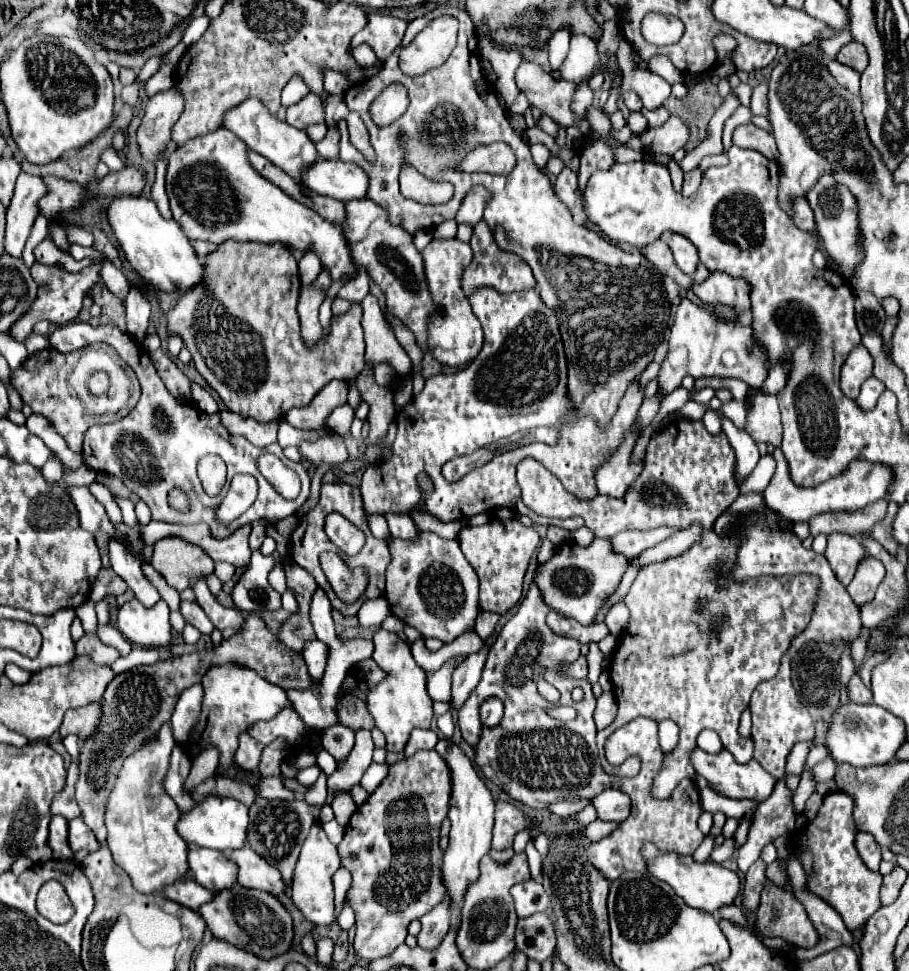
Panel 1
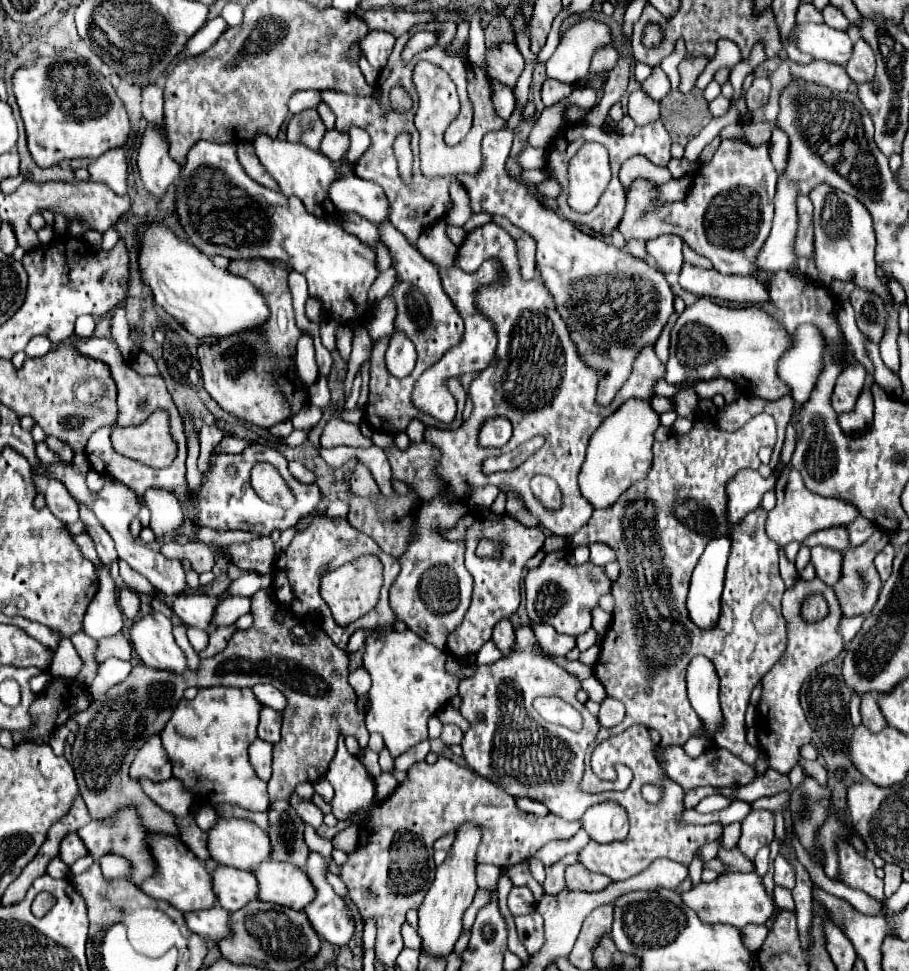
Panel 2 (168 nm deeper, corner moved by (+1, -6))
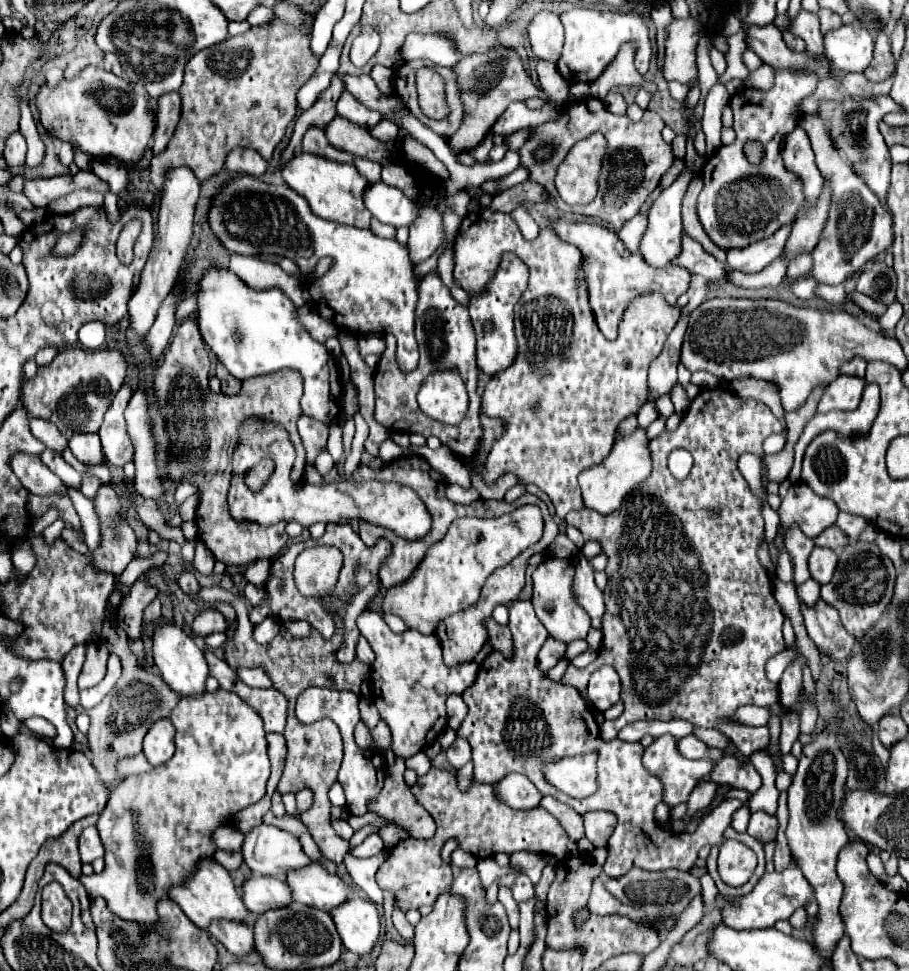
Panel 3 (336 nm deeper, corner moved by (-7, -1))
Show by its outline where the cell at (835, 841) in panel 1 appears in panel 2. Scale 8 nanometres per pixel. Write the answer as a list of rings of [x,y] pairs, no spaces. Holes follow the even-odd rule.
[[[838,843],[838,861],[840,861],[840,881],[852,889],[862,889],[876,899],[884,899],[882,879],[876,877],[872,859],[860,855],[852,845]]]

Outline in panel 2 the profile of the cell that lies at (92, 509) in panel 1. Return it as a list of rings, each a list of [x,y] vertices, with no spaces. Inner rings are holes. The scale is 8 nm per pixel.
[[[32,475],[36,493],[44,493],[46,507],[62,521],[62,523],[76,523],[78,521],[78,503],[72,499],[72,495],[58,483],[56,479],[38,479],[38,475]]]

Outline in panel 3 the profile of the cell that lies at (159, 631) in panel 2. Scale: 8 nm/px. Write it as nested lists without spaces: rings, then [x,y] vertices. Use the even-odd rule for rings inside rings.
[[[158,624],[154,628],[154,636],[152,636],[152,654],[154,654],[154,664],[158,666],[166,684],[170,688],[174,688],[182,698],[204,692],[204,682],[208,678],[208,666],[206,666],[206,660],[202,656],[202,650],[182,630],[182,626]]]

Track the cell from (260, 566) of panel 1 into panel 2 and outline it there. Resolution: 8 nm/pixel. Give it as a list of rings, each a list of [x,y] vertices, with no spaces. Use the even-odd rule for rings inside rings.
[[[228,597],[224,599],[212,615],[212,627],[226,627],[232,625],[238,617],[250,611],[250,597]]]

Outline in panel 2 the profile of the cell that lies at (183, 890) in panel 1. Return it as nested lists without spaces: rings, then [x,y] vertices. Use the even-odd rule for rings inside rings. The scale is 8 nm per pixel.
[[[212,907],[198,913],[186,913],[186,923],[190,931],[198,933],[200,937],[212,939],[214,943],[228,939],[232,935],[230,913],[222,907]]]

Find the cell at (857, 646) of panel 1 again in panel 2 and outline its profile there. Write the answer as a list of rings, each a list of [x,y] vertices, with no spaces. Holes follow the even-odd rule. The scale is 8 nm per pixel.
[[[852,693],[852,698],[850,701],[850,717],[854,726],[862,724],[861,714],[860,714],[860,703],[861,697],[857,693]]]

